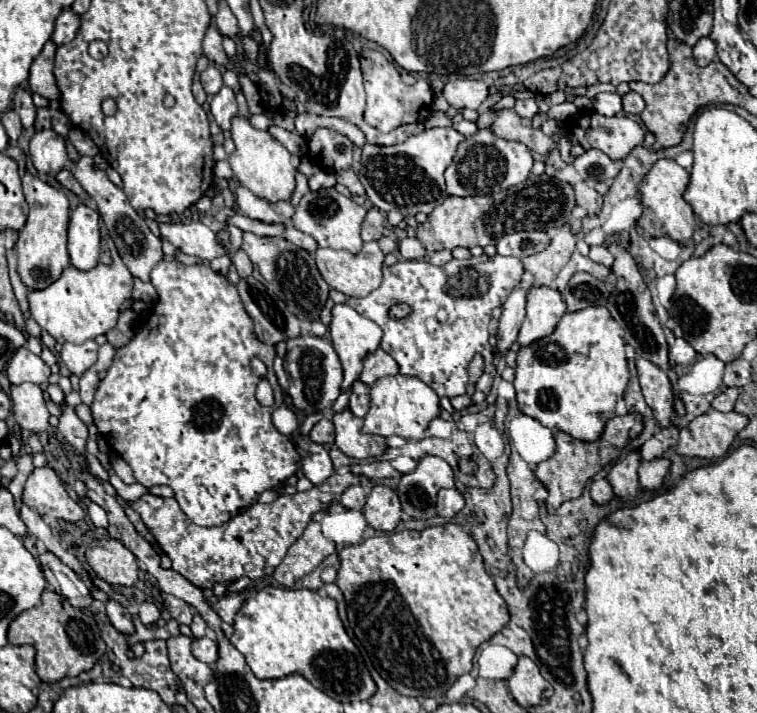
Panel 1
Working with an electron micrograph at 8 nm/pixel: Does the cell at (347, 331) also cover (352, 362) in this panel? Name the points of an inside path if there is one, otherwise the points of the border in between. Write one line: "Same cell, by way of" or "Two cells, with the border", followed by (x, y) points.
Same cell, by way of (353, 361)

